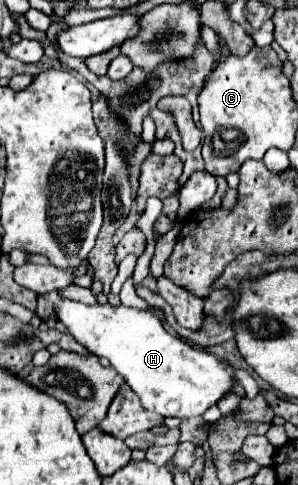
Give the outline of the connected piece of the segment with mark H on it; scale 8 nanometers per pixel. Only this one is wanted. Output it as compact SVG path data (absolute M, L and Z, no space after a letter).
M62 300L56 304L56 312L60 322L68 328L68 334L72 334L92 354L110 360L116 372L140 396L144 408L164 418L202 416L232 390L232 368L222 366L216 356L168 334L162 322L146 310L122 304L114 308L110 304L88 306L76 300Z

